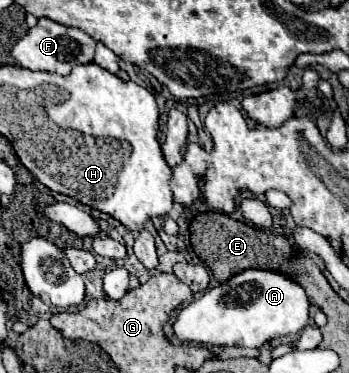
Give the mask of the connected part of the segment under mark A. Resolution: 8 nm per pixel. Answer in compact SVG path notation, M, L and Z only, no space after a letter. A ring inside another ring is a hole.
M244 269L208 289L178 313L174 333L180 341L206 347L260 347L272 339L298 335L310 319L310 301L300 283L276 269Z

